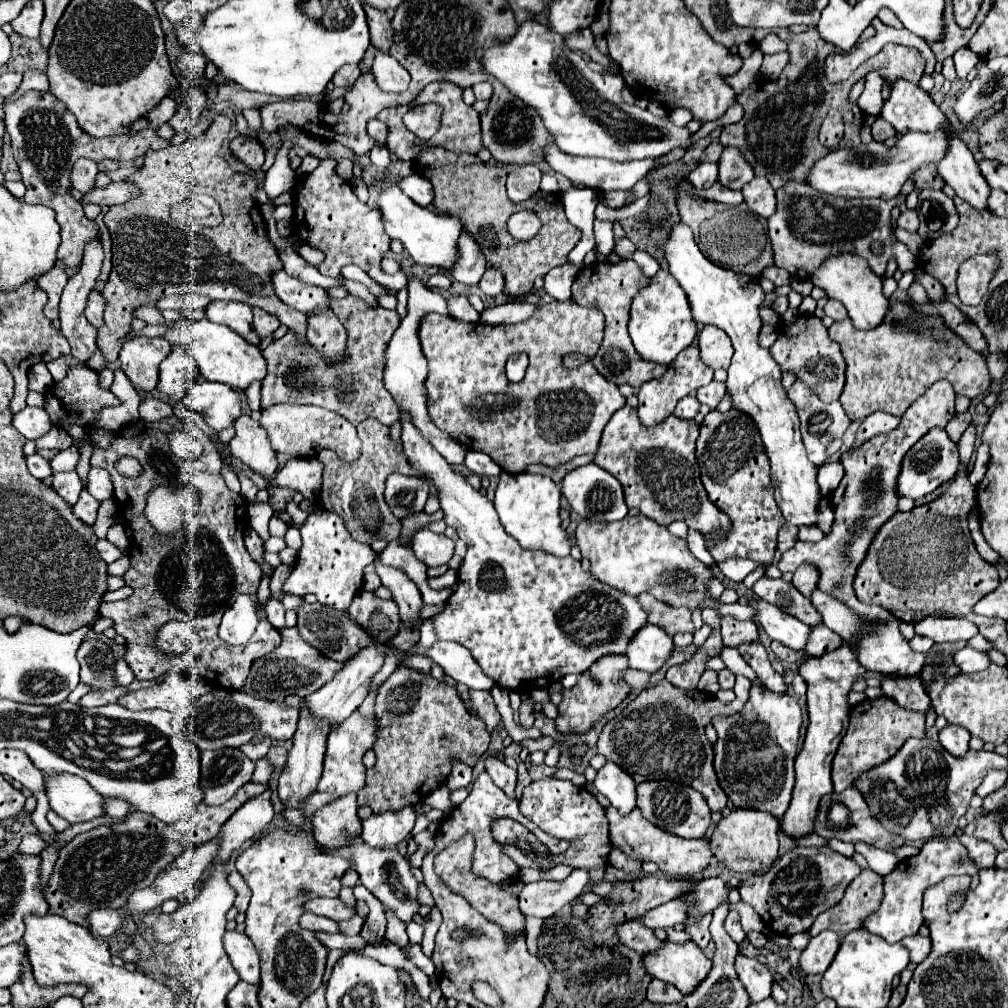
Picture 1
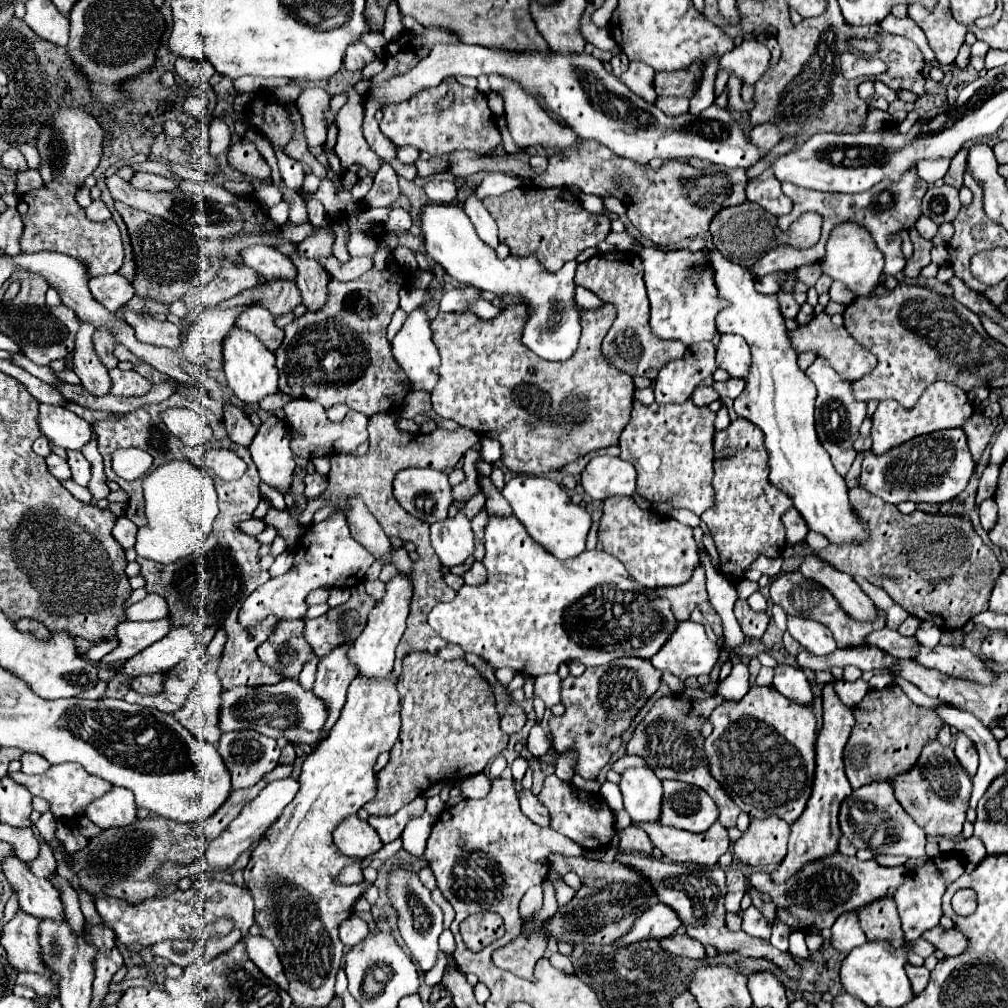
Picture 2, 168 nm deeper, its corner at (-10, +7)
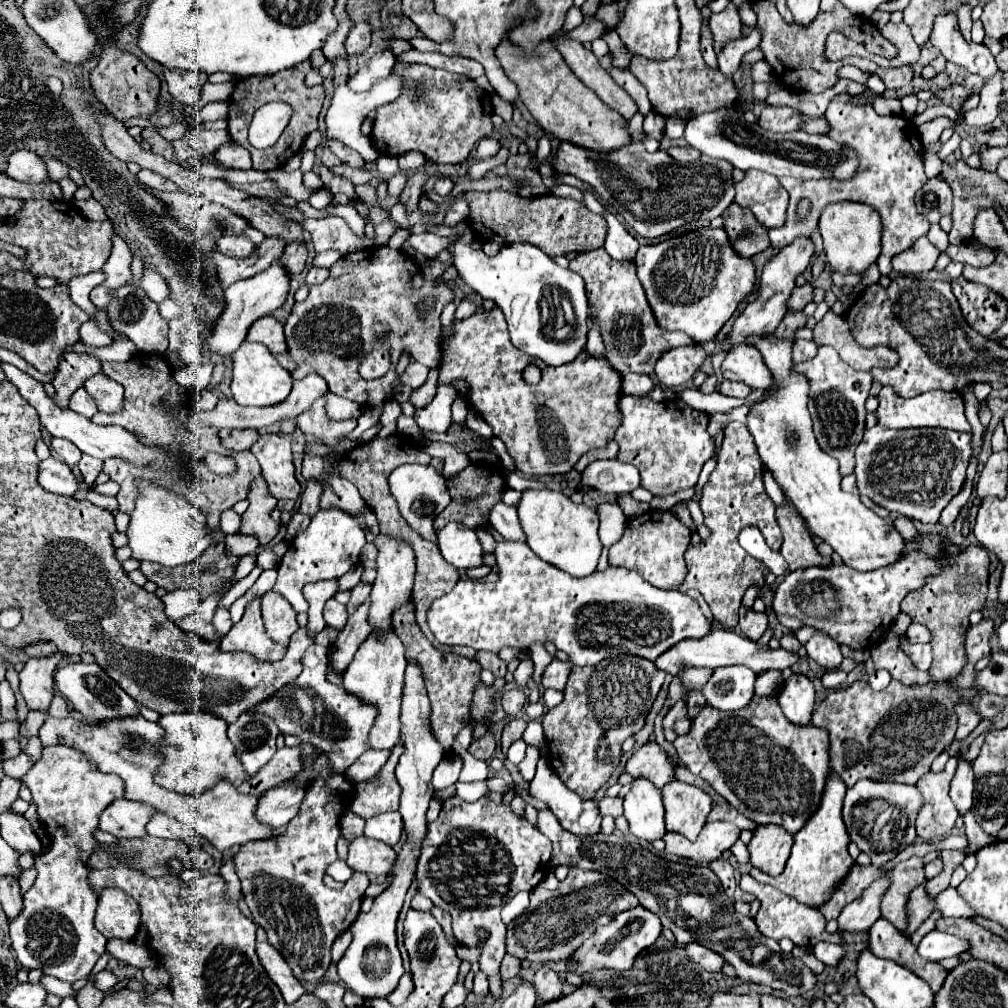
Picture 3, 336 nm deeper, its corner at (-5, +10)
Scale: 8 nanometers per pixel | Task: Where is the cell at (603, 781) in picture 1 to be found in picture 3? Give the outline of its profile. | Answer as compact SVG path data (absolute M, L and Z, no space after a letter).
M636 778L632 782L632 790L624 796L624 816L638 840L654 842L666 834L662 796L650 780Z

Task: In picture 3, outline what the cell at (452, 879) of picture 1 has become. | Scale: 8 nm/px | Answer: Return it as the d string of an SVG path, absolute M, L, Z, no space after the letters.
M505 954L501 966L500 966L500 975L502 981L507 981L518 975L521 968L521 962L517 958Z

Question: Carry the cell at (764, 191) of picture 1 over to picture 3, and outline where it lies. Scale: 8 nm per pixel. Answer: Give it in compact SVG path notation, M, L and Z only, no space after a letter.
M746 170L746 176L736 182L734 202L752 210L758 222L762 222L766 228L780 228L786 222L788 192L772 174Z

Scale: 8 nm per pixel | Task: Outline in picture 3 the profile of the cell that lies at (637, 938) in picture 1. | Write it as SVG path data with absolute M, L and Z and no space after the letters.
M692 942L692 944L686 946L686 954L696 964L700 964L704 970L708 970L708 972L720 972L722 966L726 964L726 960L720 958L720 954L716 954L714 950L708 950L708 948L704 948L704 946L696 944L696 942Z

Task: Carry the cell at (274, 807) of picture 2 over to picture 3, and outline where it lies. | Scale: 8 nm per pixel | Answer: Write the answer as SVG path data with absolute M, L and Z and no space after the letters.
M276 786L260 796L258 818L272 826L276 832L282 832L284 826L300 812L304 800L304 790L294 786Z

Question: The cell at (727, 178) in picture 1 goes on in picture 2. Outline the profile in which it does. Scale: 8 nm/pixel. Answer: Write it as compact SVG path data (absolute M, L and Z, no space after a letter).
M757 125L749 133L749 141L753 141L753 145L761 149L761 153L771 151L773 145L779 143L779 139L781 139L781 133L773 125Z

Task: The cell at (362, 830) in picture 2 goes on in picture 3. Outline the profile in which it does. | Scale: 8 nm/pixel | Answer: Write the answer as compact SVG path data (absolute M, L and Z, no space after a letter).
M360 836L350 842L348 850L348 866L356 872L386 876L396 862L396 852L392 846L384 842L376 842L372 838Z

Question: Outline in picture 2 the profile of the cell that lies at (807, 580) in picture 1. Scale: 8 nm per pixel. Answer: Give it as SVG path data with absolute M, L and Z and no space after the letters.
M861 487L849 489L849 503L853 505L853 513L857 513L869 527L869 537L855 543L845 545L829 545L827 549L813 551L813 555L825 559L839 571L845 571L853 577L863 577L871 585L881 587L889 593L889 597L899 603L907 613L933 621L941 629L961 629L973 615L987 611L991 589L995 587L997 577L1001 575L1001 565L995 553L983 543L983 539L975 533L971 519L955 513L901 513L895 505L881 501Z

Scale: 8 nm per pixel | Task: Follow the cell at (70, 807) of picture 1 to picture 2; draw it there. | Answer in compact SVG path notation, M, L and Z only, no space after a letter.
M113 785L109 793L105 793L105 797L99 797L97 801L91 801L87 805L85 817L101 829L129 825L137 819L133 793L129 793L129 789L125 787Z

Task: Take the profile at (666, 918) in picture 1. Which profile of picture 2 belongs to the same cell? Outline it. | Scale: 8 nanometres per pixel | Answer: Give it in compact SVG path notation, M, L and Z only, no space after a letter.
M653 905L651 909L647 909L633 925L633 929L621 937L619 941L613 943L615 949L625 947L629 943L641 941L641 939L661 939L661 937L669 937L677 931L677 927L681 925L681 919L677 917L677 913L673 913L673 909L669 909L669 905Z

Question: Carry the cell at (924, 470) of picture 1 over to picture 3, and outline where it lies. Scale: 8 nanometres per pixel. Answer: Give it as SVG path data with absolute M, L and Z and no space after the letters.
M874 426L864 432L862 442L856 448L856 480L860 494L868 496L874 504L886 508L888 512L900 512L910 520L922 524L936 524L940 512L948 502L964 488L966 468L972 456L972 436L954 430L940 428L912 428L912 430L888 430L884 426Z

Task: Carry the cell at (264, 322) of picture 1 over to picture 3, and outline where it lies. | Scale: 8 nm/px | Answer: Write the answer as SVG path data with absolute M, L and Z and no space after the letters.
M290 242L284 248L284 256L280 258L280 264L284 264L288 268L288 272L292 274L292 278L294 278L304 270L306 260L308 260L306 242Z

